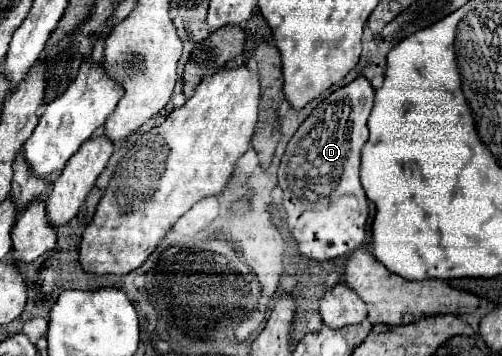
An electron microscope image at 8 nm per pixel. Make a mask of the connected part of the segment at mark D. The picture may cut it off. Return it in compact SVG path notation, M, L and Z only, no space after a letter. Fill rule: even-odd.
M357 77L345 87L339 87L311 111L311 115L303 121L303 125L291 137L287 151L281 159L279 187L285 193L291 193L291 195L283 195L287 227L295 237L295 241L299 243L299 253L309 259L315 259L315 261L335 259L339 255L355 251L365 241L369 201L359 181L359 169L361 169L361 149L369 139L367 119L373 109L373 101L375 101L375 89L371 87L367 77Z

